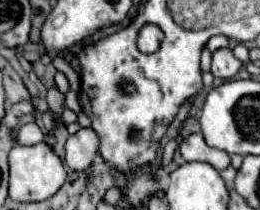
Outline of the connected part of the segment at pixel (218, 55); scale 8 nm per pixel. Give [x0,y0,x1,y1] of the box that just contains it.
[211,47,241,79]

